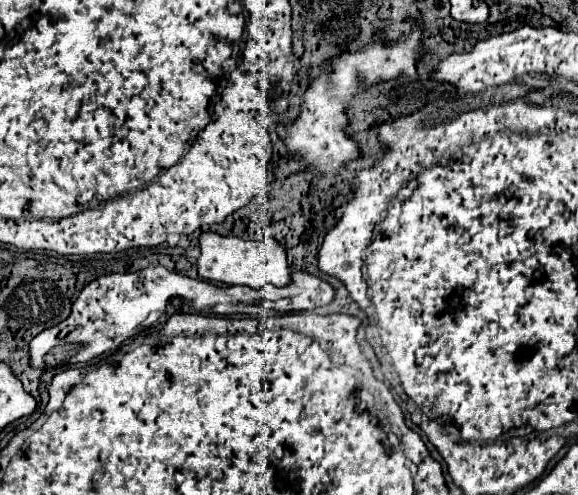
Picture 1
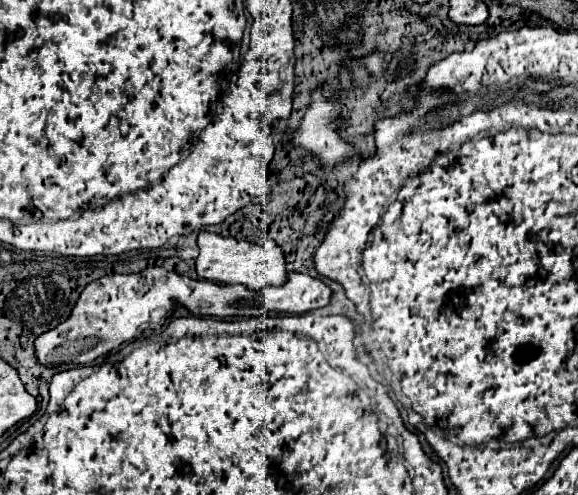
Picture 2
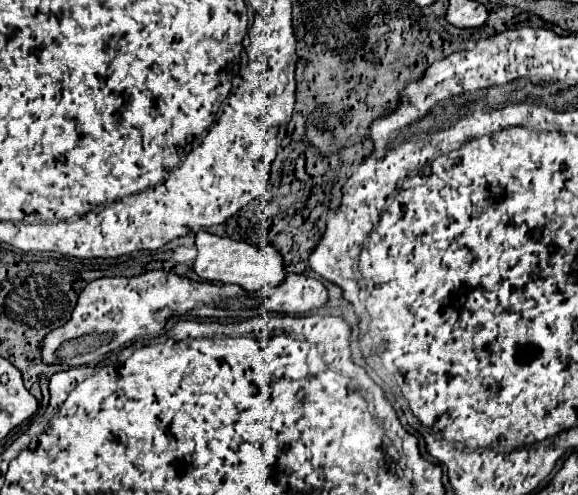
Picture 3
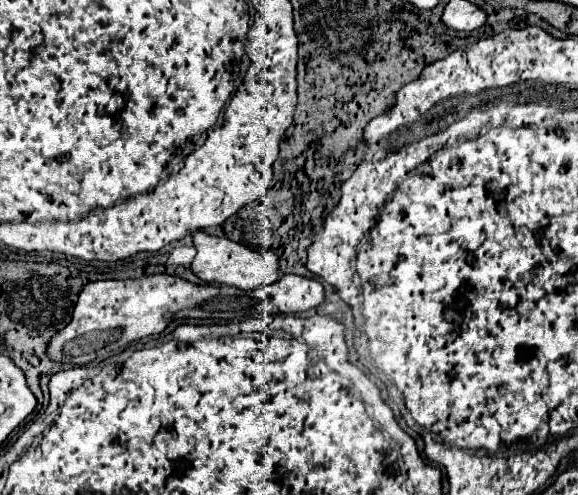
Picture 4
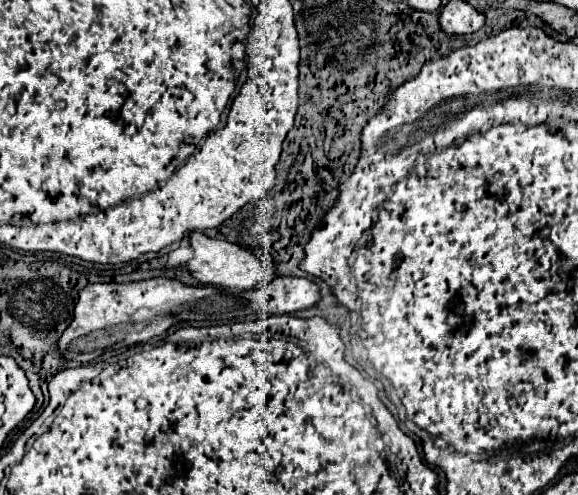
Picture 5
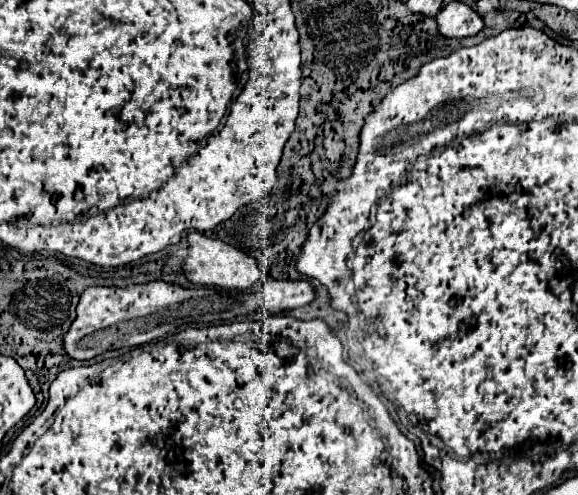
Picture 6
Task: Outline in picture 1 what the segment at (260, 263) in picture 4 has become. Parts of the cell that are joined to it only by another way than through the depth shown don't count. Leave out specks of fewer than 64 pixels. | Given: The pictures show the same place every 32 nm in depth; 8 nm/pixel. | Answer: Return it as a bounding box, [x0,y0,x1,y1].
[198,232,290,288]

